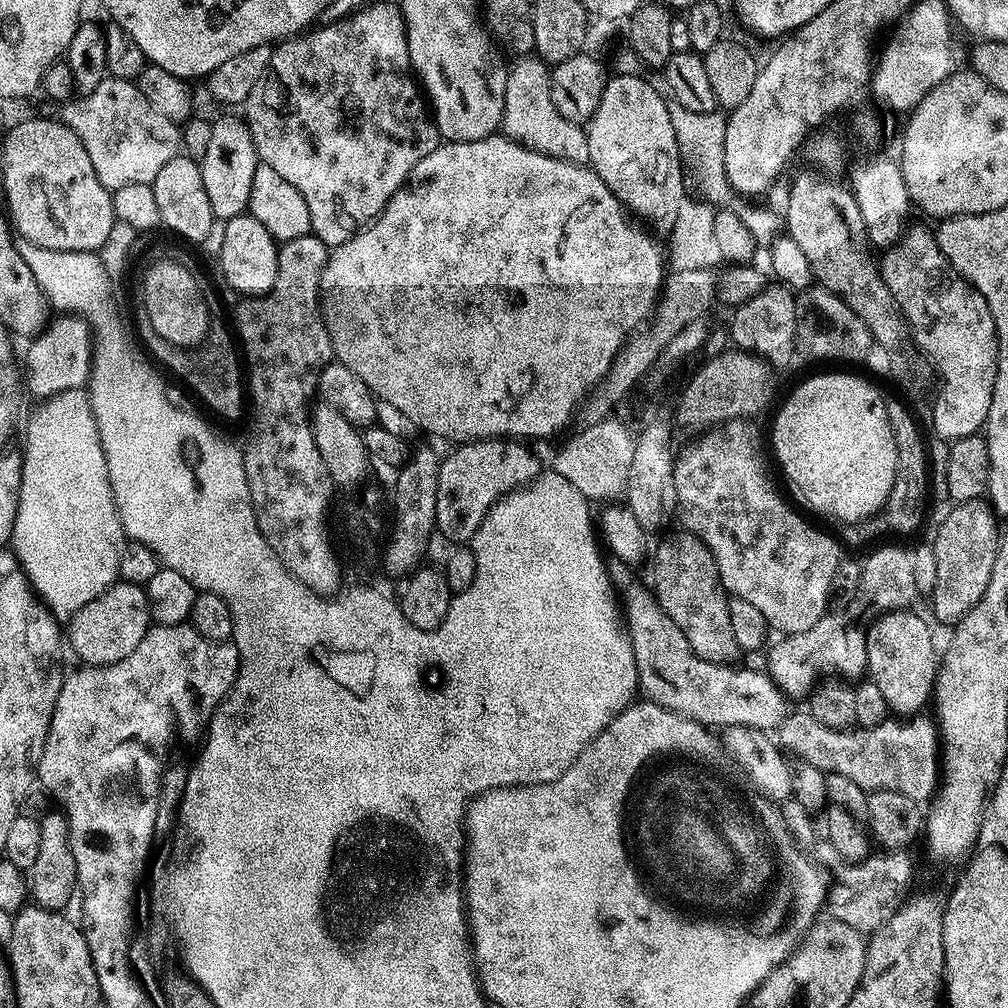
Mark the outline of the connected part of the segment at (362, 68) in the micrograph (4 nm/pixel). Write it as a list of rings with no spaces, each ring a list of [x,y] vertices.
[[[372,2],[343,18],[333,19],[330,22],[333,24],[328,24],[325,28],[317,27],[312,30],[317,30],[317,32],[309,31],[307,34],[279,41],[272,48],[268,69],[258,78],[251,94],[246,97],[242,105],[242,119],[252,132],[259,163],[270,166],[270,170],[277,172],[281,178],[286,178],[286,182],[290,182],[290,186],[294,186],[294,190],[298,190],[298,194],[302,194],[302,199],[306,201],[306,210],[310,210],[311,235],[329,246],[345,244],[348,239],[360,231],[362,226],[371,224],[388,204],[389,198],[403,184],[407,184],[410,170],[414,166],[418,166],[418,162],[422,162],[422,158],[426,158],[426,154],[433,152],[442,143],[440,130],[436,126],[433,113],[430,111],[413,73],[408,70],[392,72],[392,43],[395,42],[396,36],[398,38],[404,36],[404,26],[401,20],[402,13],[395,3],[373,4]]]

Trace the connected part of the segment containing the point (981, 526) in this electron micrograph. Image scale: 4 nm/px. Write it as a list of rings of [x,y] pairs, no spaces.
[[[983,499],[966,500],[948,509],[948,517],[941,522],[932,544],[932,560],[936,563],[932,608],[938,619],[958,622],[980,601],[990,582],[1001,529],[996,528],[997,513]]]

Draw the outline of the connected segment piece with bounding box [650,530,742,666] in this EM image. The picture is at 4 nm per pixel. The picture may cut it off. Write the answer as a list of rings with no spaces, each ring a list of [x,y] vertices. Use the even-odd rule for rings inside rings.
[[[687,530],[679,531],[670,533],[657,548],[655,545],[654,555],[650,560],[650,565],[652,564],[652,580],[650,579],[650,584],[654,589],[654,595],[658,603],[661,604],[662,610],[682,630],[682,634],[686,636],[686,641],[693,648],[694,654],[712,663],[735,665],[737,663],[735,660],[741,659],[742,653],[730,626],[729,597],[726,595],[724,587],[720,584],[716,559],[712,557],[712,551],[694,533]]]

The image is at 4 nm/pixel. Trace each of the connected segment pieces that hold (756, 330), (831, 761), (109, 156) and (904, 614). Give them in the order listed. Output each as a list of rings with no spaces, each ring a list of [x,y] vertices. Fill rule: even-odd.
[[[773,283],[769,288],[761,287],[755,296],[750,297],[731,313],[733,316],[730,340],[737,349],[756,353],[780,369],[791,362],[792,352],[797,351],[796,296],[793,290],[784,284]]]
[[[800,710],[785,715],[774,736],[779,747],[785,753],[797,756],[797,761],[812,764],[819,772],[833,772],[850,778],[857,786],[862,786],[865,792],[881,792],[890,783],[890,766],[884,764],[884,744],[892,748],[896,756],[896,732],[901,725],[893,719],[886,719],[873,728],[853,727],[847,732],[835,732],[822,726],[807,711]]]
[[[105,78],[90,94],[73,98],[63,105],[64,123],[82,138],[98,182],[110,190],[130,186],[130,182],[151,184],[153,178],[182,148],[182,132],[172,121],[162,118],[131,80]]]
[[[912,610],[885,612],[869,625],[868,671],[871,683],[878,686],[885,705],[893,713],[912,718],[924,703],[929,703],[936,686],[938,673],[938,648],[932,641],[928,624]]]

